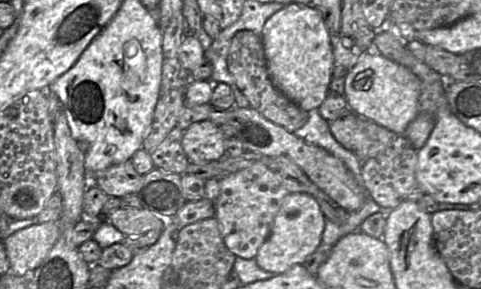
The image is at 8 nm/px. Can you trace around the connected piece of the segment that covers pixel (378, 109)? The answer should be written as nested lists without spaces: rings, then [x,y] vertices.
[[[373,52],[359,58],[344,83],[345,100],[351,111],[399,135],[419,114],[420,89],[421,80],[408,68]]]

